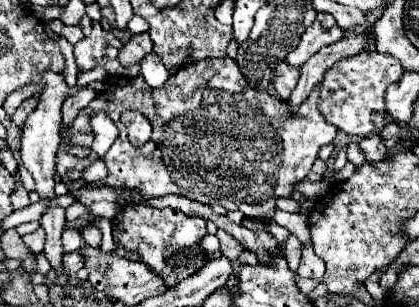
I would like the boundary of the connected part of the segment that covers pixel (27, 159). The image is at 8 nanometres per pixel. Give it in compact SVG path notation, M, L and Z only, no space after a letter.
M95 67L91 71L85 71L83 75L79 75L79 81L75 87L67 87L67 83L63 81L63 77L59 73L43 73L43 81L45 81L45 89L39 95L39 105L37 111L31 113L29 121L25 121L23 127L23 137L21 137L21 161L25 165L25 169L29 169L29 173L35 179L35 191L41 199L49 199L55 201L55 179L53 175L57 173L57 161L55 161L55 153L59 147L59 125L61 125L61 105L65 101L65 97L77 93L79 87L91 83L91 81L103 81L107 75L107 71L103 67Z

